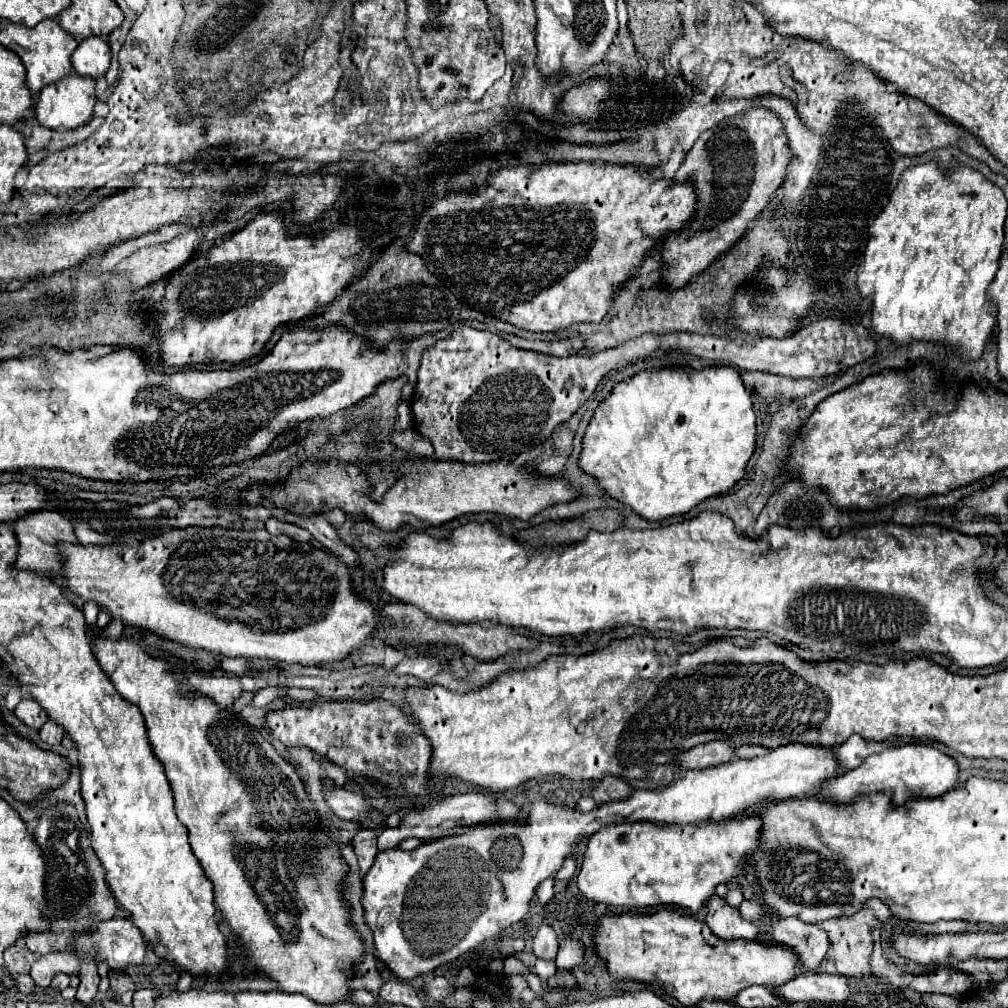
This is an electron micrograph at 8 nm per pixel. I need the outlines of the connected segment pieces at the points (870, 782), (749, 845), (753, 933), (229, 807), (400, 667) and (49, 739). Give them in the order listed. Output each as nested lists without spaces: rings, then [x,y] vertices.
[[[902,744],[896,748],[886,748],[882,754],[868,756],[858,768],[824,782],[816,790],[816,794],[822,794],[824,798],[832,798],[836,802],[850,802],[858,794],[890,790],[894,792],[894,802],[902,804],[902,800],[912,796],[936,798],[956,786],[958,786],[958,762],[952,756],[926,744]]]
[[[746,816],[722,824],[710,824],[710,822],[704,822],[702,826],[688,824],[682,828],[656,826],[650,822],[610,824],[606,828],[600,828],[598,832],[594,832],[594,836],[588,838],[582,868],[578,874],[578,888],[586,898],[616,908],[646,908],[656,904],[676,904],[682,908],[698,910],[714,894],[718,884],[736,878],[742,872],[748,854],[758,846],[760,826],[762,820],[758,816]]]
[[[712,896],[706,906],[708,906],[706,924],[718,938],[722,938],[722,940],[736,940],[736,938],[754,940],[758,936],[758,928],[754,924],[750,924],[748,920],[744,920],[740,916],[740,912],[736,908],[730,908],[722,898]]]
[[[94,636],[92,638],[94,644],[94,654],[102,666],[102,670],[108,674],[108,678],[112,680],[114,688],[120,692],[122,698],[132,700],[142,716],[144,716],[144,724],[146,724],[146,734],[148,734],[148,742],[152,748],[152,754],[162,762],[166,778],[170,782],[170,788],[174,792],[174,802],[176,802],[176,814],[178,820],[182,820],[182,824],[188,828],[188,838],[190,838],[190,846],[198,858],[198,862],[202,864],[204,874],[208,876],[208,880],[214,884],[214,902],[216,908],[222,912],[224,920],[230,924],[232,932],[242,940],[242,948],[246,950],[246,954],[250,956],[250,968],[256,968],[258,972],[262,972],[264,976],[276,980],[280,984],[280,990],[284,992],[300,992],[304,996],[308,996],[310,1000],[316,1000],[320,1004],[334,1004],[334,1002],[344,1002],[350,1000],[350,988],[348,982],[352,978],[352,974],[346,974],[338,968],[338,960],[346,960],[350,964],[354,964],[356,960],[362,958],[362,940],[358,936],[358,932],[350,926],[348,918],[350,918],[350,910],[348,906],[342,902],[340,898],[340,884],[346,876],[346,864],[340,858],[338,846],[332,840],[330,832],[326,826],[322,826],[322,820],[318,818],[318,814],[312,808],[312,800],[308,798],[304,784],[296,772],[296,768],[284,760],[276,748],[272,746],[272,742],[268,740],[268,736],[260,730],[254,728],[250,724],[246,724],[238,714],[230,712],[230,710],[222,710],[214,700],[210,700],[208,696],[190,690],[184,682],[178,680],[176,672],[180,668],[174,668],[172,664],[164,662],[164,660],[156,660],[152,656],[148,656],[132,638],[120,638],[120,640],[110,640],[104,636]]]
[[[416,656],[416,658],[404,658],[402,662],[398,662],[392,672],[396,676],[402,676],[402,674],[412,674],[420,680],[430,680],[434,674],[438,674],[442,670],[442,666],[438,664],[436,658],[422,658],[422,656]]]
[[[48,720],[48,722],[40,728],[40,738],[42,738],[46,744],[56,746],[56,744],[60,744],[60,740],[64,738],[64,728],[62,728],[58,722]]]

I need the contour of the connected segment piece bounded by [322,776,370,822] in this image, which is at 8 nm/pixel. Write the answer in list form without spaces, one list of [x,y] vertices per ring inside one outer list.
[[[326,776],[326,784],[322,788],[324,800],[328,802],[330,810],[344,820],[358,820],[362,816],[368,814],[370,810],[370,798],[366,798],[364,794],[358,794],[354,790],[342,790],[342,788],[332,788],[330,786],[330,778]]]

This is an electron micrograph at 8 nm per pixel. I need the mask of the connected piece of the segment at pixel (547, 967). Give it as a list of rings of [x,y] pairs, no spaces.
[[[536,960],[536,964],[534,964],[534,972],[536,972],[542,980],[548,980],[550,976],[554,976],[556,966],[554,966],[554,962],[548,962],[548,960]]]

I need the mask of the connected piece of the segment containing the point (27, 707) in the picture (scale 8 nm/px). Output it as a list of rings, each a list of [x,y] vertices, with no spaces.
[[[20,702],[14,714],[16,714],[16,718],[18,718],[20,722],[24,722],[28,728],[36,728],[36,730],[48,720],[46,710],[44,710],[38,702]]]

